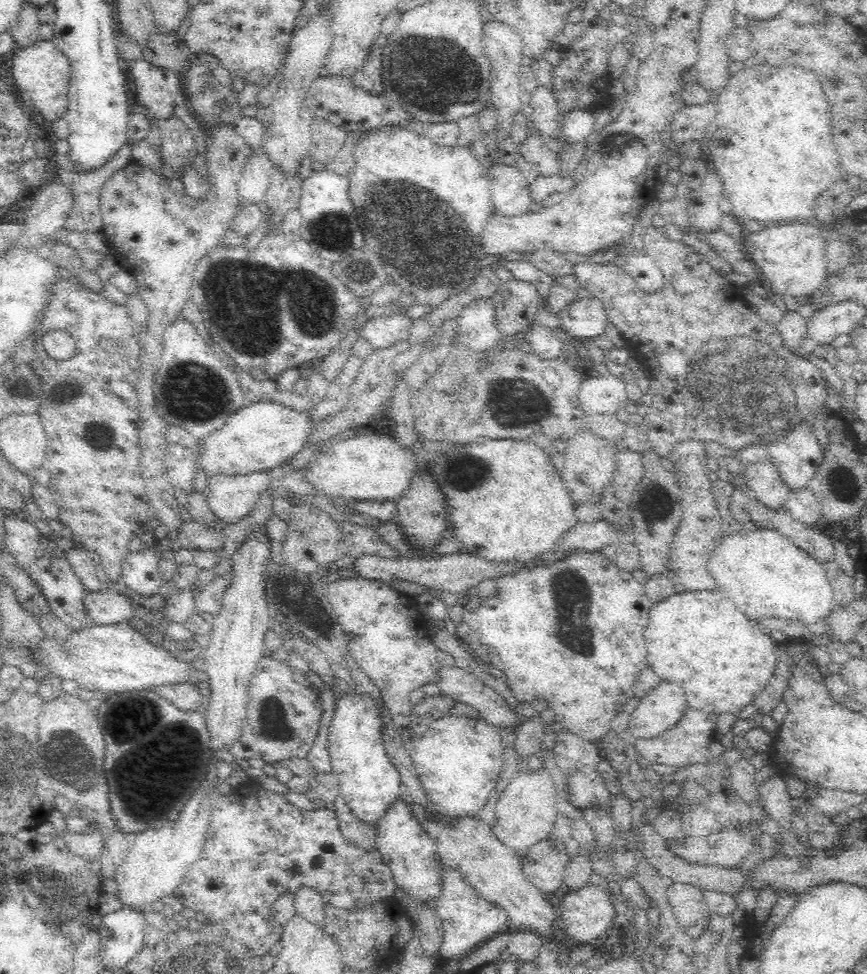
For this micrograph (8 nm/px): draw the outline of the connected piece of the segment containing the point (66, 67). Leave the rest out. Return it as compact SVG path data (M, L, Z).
M43 40L24 49L16 49L13 54L11 75L18 96L24 102L30 102L38 112L44 114L47 121L54 122L64 118L67 105L67 88L70 80L70 64L68 59L57 50L51 40Z

